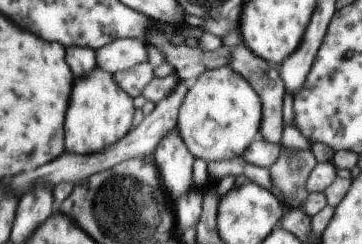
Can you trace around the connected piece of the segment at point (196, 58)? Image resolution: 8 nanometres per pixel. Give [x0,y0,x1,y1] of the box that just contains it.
[146,26,232,82]

